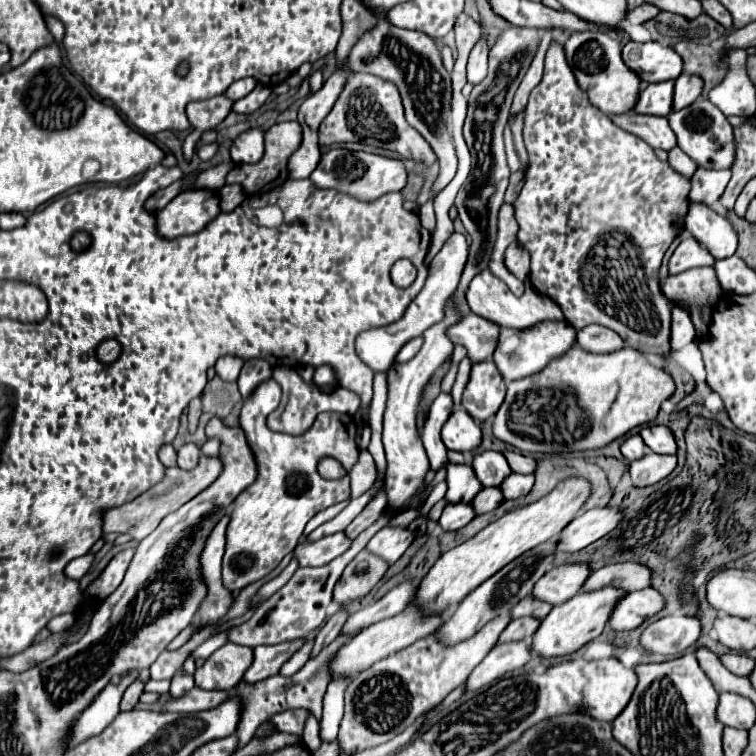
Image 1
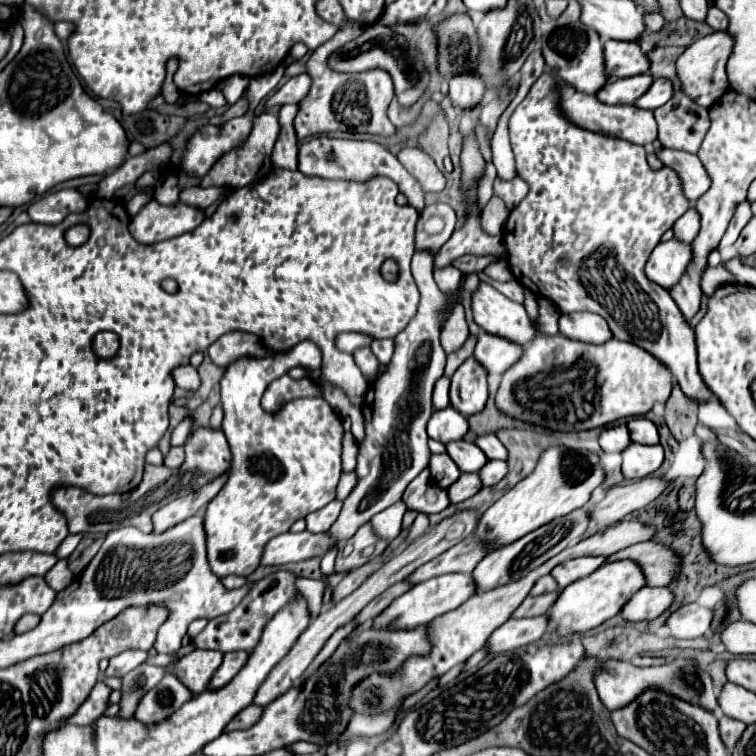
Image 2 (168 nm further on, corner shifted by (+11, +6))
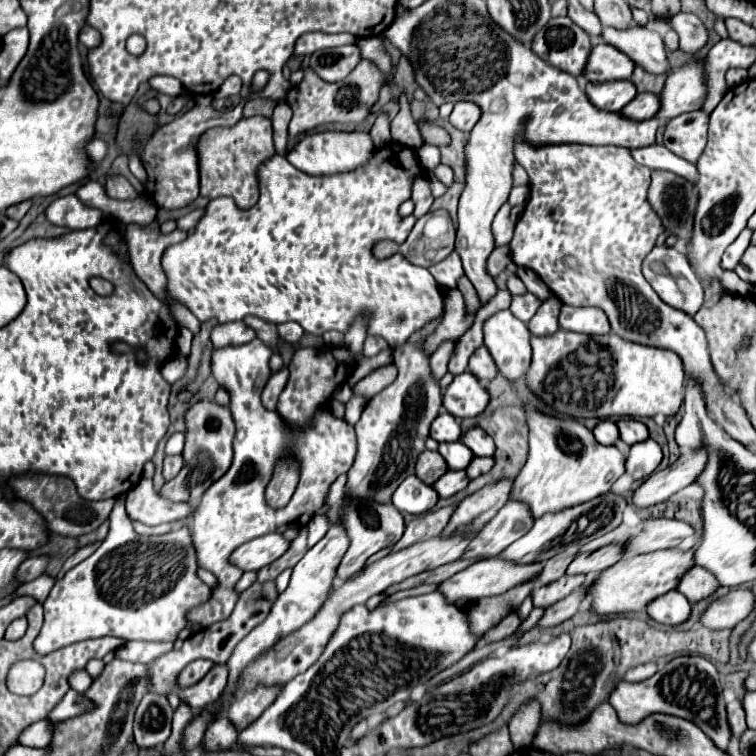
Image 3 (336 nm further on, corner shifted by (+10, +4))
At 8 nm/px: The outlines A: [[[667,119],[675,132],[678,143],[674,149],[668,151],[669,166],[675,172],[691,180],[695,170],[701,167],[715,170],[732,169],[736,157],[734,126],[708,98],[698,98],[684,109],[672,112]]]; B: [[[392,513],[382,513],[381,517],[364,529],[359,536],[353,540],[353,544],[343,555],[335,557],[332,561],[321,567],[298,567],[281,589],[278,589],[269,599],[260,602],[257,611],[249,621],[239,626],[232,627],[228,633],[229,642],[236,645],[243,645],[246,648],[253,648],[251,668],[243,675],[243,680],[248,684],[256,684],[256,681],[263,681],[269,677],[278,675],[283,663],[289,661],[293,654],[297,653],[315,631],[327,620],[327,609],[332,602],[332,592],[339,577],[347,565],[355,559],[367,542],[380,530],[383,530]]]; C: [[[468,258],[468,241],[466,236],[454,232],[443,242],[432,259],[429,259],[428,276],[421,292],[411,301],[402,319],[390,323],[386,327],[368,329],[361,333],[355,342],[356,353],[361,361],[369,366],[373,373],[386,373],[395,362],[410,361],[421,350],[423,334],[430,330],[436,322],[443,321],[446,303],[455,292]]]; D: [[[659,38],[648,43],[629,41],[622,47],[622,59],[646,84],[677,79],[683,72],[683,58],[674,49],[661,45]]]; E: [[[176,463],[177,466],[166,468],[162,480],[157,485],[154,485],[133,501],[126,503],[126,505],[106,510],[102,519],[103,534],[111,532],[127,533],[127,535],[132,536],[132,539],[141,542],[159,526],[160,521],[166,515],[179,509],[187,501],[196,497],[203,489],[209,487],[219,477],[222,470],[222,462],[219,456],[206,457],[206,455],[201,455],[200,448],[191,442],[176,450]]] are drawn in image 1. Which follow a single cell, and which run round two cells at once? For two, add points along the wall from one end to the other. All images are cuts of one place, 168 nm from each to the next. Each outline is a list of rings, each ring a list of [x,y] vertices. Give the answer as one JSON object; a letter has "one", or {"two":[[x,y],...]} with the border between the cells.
{"A":{"two":[[677,146],[688,156],[698,167]]},"B":{"two":[[306,638],[300,636],[281,643],[259,644],[253,648]]},"C":{"two":[[421,337],[411,338],[394,357],[396,361]]},"D":"one","E":{"two":[[201,455],[192,468],[184,469],[177,466]]}}

